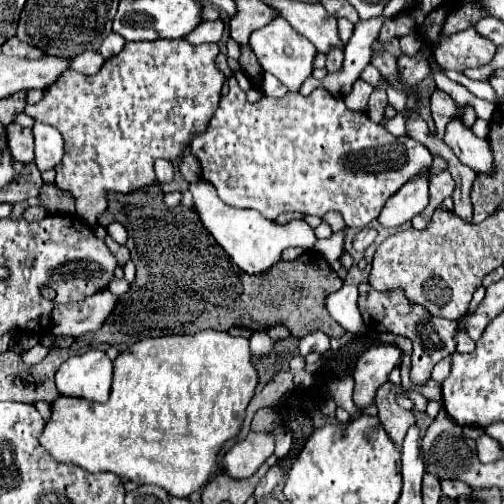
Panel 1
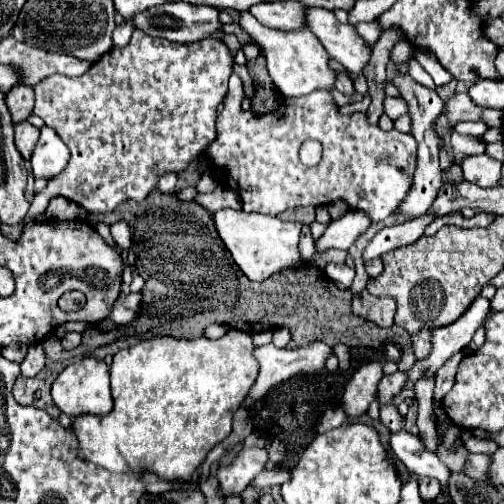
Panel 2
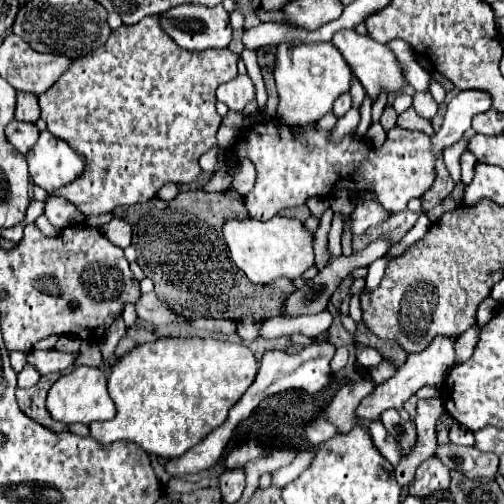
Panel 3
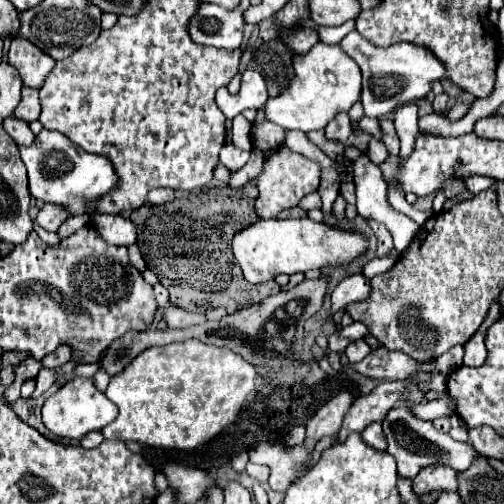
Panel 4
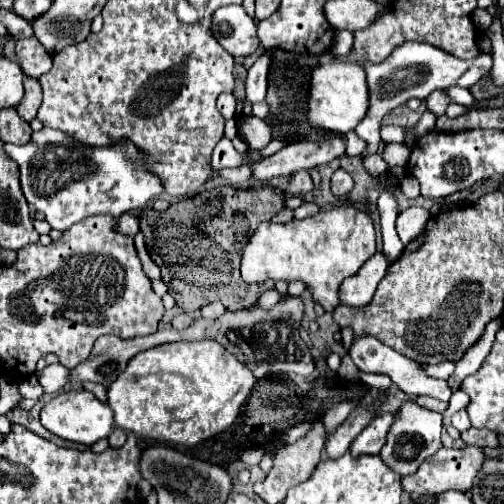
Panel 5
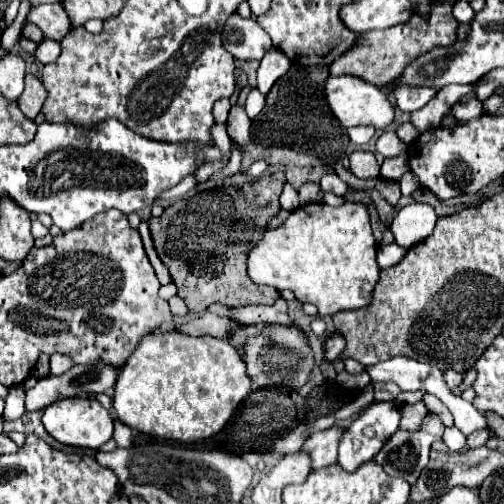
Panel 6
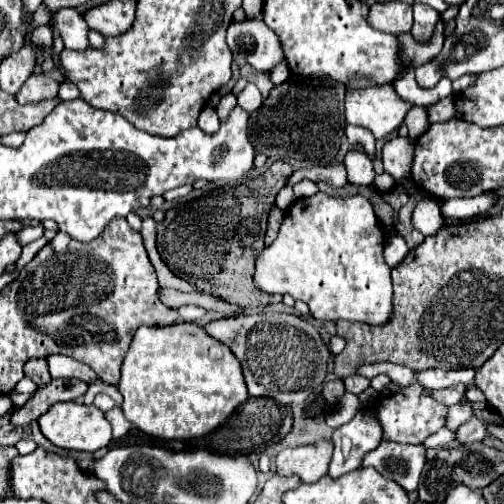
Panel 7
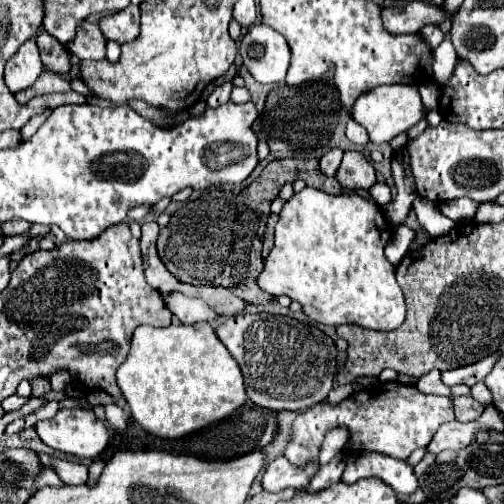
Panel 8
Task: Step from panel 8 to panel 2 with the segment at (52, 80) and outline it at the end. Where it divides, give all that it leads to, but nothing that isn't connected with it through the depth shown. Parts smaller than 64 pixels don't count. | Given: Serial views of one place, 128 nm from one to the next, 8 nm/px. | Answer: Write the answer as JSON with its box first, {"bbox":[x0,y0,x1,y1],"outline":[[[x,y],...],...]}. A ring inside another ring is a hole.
{"bbox":[6,86,34,122],"outline":[[[16,86],[6,94],[6,104],[12,114],[12,122],[24,122],[34,110],[34,90],[28,86]]]}

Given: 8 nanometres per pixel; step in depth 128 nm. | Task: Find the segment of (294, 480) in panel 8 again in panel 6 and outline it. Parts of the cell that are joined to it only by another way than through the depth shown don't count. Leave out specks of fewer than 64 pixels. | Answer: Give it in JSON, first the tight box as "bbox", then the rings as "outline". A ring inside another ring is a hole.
{"bbox":[300,426,344,470],"outline":[[[332,426],[322,432],[314,432],[300,448],[300,452],[306,452],[312,462],[312,470],[326,468],[330,464],[336,464],[338,456],[338,440],[342,436],[344,428]]]}

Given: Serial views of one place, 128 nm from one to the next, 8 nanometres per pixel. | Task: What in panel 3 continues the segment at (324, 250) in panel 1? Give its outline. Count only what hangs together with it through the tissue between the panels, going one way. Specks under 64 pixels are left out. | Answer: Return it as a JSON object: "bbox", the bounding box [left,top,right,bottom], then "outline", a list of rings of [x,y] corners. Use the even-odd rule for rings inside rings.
{"bbox":[352,196,392,236],"outline":[[[362,196],[356,202],[356,210],[352,212],[352,234],[360,236],[368,228],[388,220],[390,216],[392,216],[390,212],[384,212],[384,208],[380,208],[380,202],[376,200],[376,196]]]}

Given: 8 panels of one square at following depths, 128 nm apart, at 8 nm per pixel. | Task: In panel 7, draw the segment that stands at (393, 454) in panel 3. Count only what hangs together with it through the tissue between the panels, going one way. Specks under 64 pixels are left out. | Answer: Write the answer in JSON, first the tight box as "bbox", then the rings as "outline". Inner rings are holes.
{"bbox":[328,410,382,478],"outline":[[[360,410],[348,424],[332,434],[334,456],[328,468],[328,476],[338,478],[360,468],[366,452],[376,448],[382,440],[382,428],[368,410]]]}

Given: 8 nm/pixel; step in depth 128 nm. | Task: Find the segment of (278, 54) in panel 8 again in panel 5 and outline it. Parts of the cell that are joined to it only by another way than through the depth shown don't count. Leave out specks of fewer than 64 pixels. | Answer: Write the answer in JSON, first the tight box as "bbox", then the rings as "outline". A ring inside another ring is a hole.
{"bbox":[212,6,260,58],"outline":[[[224,6],[216,10],[212,20],[212,34],[234,58],[244,58],[260,48],[256,22],[244,12],[242,6]]]}

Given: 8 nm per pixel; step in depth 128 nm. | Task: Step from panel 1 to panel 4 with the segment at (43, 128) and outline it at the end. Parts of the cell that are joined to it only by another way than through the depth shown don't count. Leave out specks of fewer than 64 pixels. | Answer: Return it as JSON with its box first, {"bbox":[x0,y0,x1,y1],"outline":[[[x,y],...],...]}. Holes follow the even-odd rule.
{"bbox":[20,130,118,216],"outline":[[[42,130],[32,146],[20,148],[20,156],[28,168],[30,196],[46,204],[62,206],[68,216],[92,216],[96,212],[94,204],[102,196],[112,192],[112,188],[118,184],[118,176],[108,158],[84,152],[80,146],[76,146],[56,130]]]}

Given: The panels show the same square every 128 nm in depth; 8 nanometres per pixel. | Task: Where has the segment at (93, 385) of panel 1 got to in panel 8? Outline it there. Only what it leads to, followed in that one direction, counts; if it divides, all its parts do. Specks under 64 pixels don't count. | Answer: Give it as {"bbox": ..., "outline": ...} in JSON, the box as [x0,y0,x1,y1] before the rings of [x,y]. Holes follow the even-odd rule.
{"bbox":[36,408,108,458],"outline":[[[82,408],[58,410],[52,420],[36,424],[36,434],[46,446],[78,458],[94,458],[108,444],[106,426],[92,410]]]}

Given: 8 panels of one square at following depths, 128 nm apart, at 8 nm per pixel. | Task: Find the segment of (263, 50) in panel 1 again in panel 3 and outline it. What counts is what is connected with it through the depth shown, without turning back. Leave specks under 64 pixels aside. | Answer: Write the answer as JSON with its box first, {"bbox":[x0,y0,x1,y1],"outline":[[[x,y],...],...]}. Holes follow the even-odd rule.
{"bbox":[274,42,352,128],"outline":[[[332,42],[302,44],[302,46],[280,44],[274,76],[280,96],[276,118],[282,124],[288,124],[290,128],[308,126],[320,120],[324,114],[332,110],[332,104],[338,96],[350,92],[350,82],[352,82],[352,70],[342,60],[342,54]]]}

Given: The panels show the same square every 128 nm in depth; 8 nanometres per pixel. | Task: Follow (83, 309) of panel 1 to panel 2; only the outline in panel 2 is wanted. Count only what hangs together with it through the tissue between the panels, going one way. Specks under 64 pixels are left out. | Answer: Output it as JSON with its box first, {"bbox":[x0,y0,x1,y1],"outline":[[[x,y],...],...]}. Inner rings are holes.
{"bbox":[108,294,140,324],"outline":[[[128,294],[116,300],[108,318],[112,318],[116,324],[128,324],[136,320],[138,310],[140,310],[140,294]]]}

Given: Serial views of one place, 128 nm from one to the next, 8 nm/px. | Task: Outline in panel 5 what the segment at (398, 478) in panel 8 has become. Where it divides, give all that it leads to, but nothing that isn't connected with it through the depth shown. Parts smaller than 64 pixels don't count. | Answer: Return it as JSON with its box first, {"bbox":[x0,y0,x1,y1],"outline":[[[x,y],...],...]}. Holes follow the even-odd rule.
{"bbox":[380,400,443,476],"outline":[[[406,400],[398,410],[400,410],[398,420],[394,422],[394,426],[390,428],[390,432],[386,436],[386,444],[380,450],[380,458],[384,460],[384,464],[388,468],[398,472],[400,476],[410,476],[418,470],[418,466],[426,458],[430,458],[432,454],[436,454],[442,448],[440,428],[443,425],[443,416],[438,412],[420,408],[414,400]]]}

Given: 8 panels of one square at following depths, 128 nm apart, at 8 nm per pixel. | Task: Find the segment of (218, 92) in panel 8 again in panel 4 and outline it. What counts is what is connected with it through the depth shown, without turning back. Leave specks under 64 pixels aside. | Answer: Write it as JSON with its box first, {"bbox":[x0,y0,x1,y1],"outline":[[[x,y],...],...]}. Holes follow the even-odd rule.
{"bbox":[252,122,286,152],"outline":[[[260,122],[260,124],[252,124],[252,144],[254,148],[262,150],[262,152],[270,152],[272,148],[280,148],[280,144],[284,142],[286,130],[272,124],[272,122]]]}

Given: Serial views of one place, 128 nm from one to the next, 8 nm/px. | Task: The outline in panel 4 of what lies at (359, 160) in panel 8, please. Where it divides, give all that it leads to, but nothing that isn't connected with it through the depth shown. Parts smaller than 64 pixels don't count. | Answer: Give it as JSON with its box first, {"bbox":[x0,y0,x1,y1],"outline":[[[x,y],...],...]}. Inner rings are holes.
{"bbox":[368,138,388,166],"outline":[[[372,138],[372,140],[370,140],[370,144],[368,144],[368,156],[370,156],[370,160],[372,160],[374,164],[378,164],[378,166],[380,166],[380,164],[388,158],[388,152],[386,152],[384,142],[382,142],[382,140]]]}

